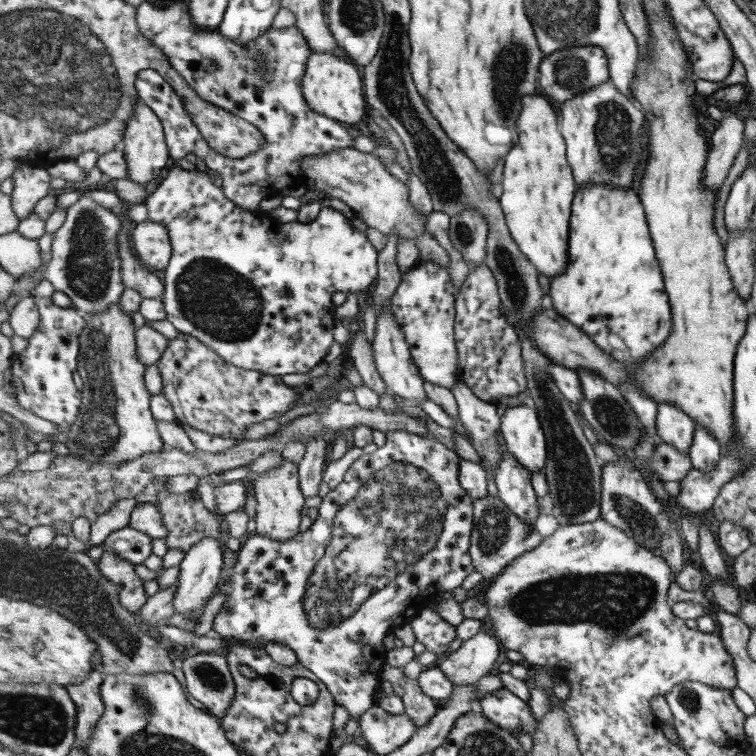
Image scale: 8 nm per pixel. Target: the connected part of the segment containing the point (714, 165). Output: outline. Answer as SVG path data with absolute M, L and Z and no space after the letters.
M720 107L722 119L709 138L712 141L712 150L708 153L705 187L711 191L717 191L725 180L727 170L733 164L733 158L739 152L744 138L744 124L741 124L739 118L728 108Z

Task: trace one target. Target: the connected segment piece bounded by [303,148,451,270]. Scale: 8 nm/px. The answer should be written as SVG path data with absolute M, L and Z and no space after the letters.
M345 148L344 151L329 152L327 156L313 156L312 159L305 160L303 170L305 177L309 178L309 189L325 194L328 198L342 200L368 227L385 235L395 233L398 239L415 240L420 252L419 261L433 261L447 270L451 266L447 250L437 242L435 236L429 235L425 230L428 216L414 210L409 203L407 185L391 176L385 164L372 153L365 154L355 148Z

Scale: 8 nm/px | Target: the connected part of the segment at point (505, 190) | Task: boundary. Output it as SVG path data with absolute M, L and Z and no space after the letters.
M539 92L525 96L523 105L518 122L519 143L504 163L500 204L521 250L538 268L539 274L552 281L563 276L568 267L572 207L578 185L568 162L568 145L560 131L557 104Z

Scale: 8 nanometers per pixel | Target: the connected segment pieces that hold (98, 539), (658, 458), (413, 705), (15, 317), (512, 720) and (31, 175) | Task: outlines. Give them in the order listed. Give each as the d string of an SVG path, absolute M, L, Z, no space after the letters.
M127 498L118 502L107 514L100 516L92 525L91 538L83 545L83 550L88 550L91 546L103 547L105 539L110 534L127 527L135 506L134 498Z
M661 442L651 457L648 466L667 482L680 482L695 472L689 452L681 452L672 445Z
M403 676L403 681L399 686L405 691L402 700L407 716L411 716L416 721L418 728L429 724L432 718L438 713L441 703L423 692L418 679Z
M34 296L18 301L7 317L15 334L30 339L40 328L40 308Z
M504 687L485 696L478 707L495 724L513 734L522 730L532 736L537 730L539 719L533 719L527 701Z
M33 163L23 164L23 168L17 170L12 178L12 208L20 221L36 212L41 199L54 194L51 189L53 177L46 169L38 168Z

